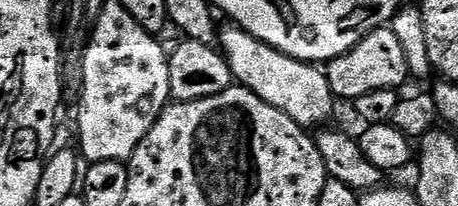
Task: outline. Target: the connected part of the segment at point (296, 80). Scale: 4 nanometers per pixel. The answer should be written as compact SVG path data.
M228 27L220 29L219 48L229 63L229 69L233 71L234 81L240 87L251 90L263 98L263 102L275 106L275 110L287 114L287 118L306 130L312 129L312 124L321 126L328 121L325 119L333 112L335 97L324 71L318 65L291 58L267 46L267 42L259 42L259 38L247 34L241 28Z

